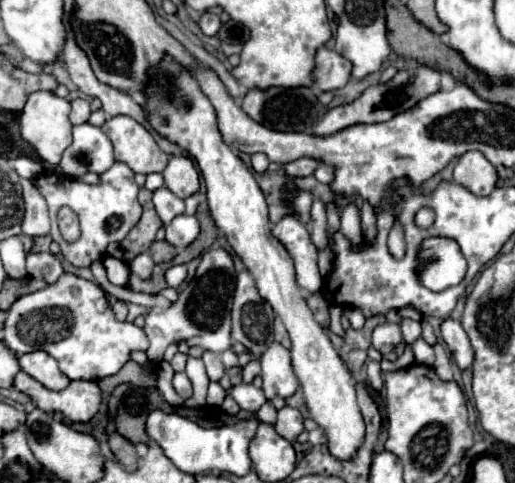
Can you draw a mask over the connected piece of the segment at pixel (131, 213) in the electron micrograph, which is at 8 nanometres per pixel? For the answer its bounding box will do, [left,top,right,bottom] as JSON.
[32,162,142,268]

